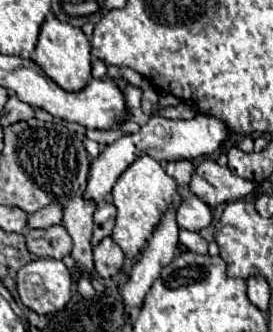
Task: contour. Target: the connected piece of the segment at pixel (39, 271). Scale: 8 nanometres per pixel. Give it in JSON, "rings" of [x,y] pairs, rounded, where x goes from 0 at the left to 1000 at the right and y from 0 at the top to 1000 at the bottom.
{"rings":[[[143,777],[62,819],[77,910],[136,946],[223,934],[267,892],[267,831],[223,783]]]}

